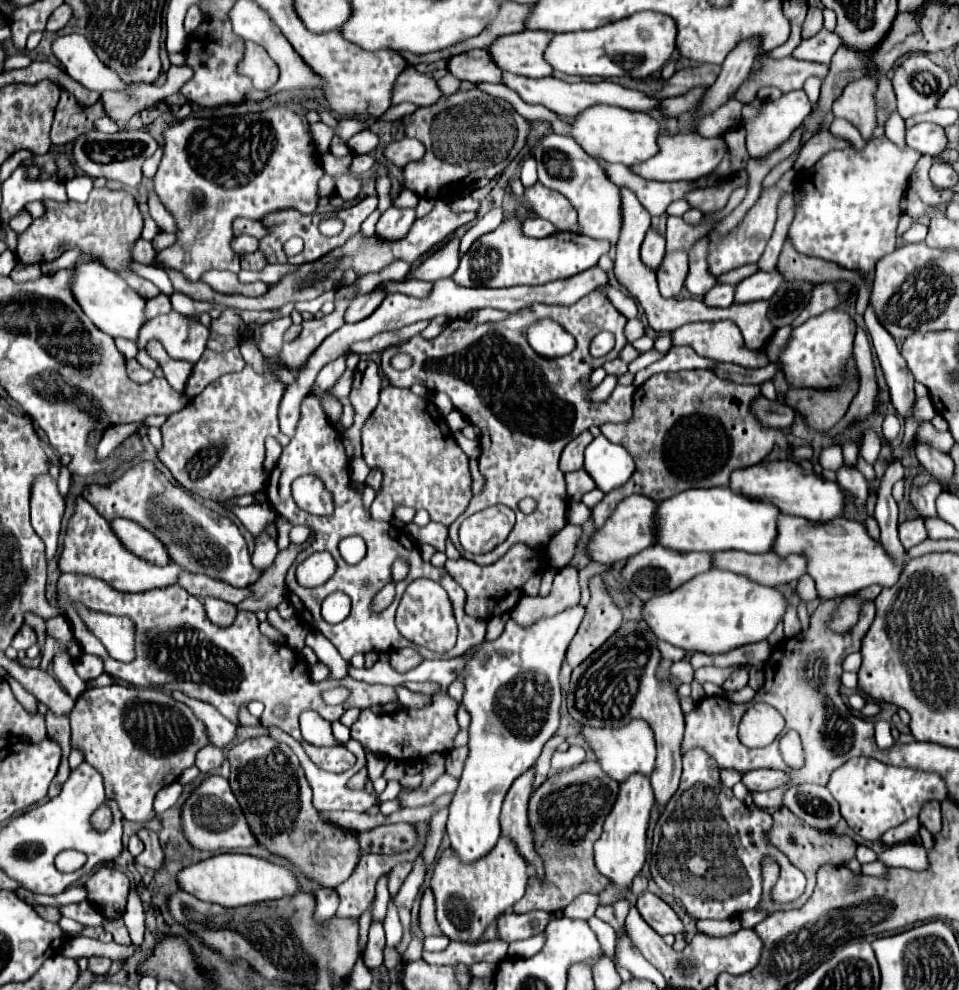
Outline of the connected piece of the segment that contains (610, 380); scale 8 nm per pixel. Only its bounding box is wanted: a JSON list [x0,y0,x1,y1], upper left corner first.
[592,375,618,401]

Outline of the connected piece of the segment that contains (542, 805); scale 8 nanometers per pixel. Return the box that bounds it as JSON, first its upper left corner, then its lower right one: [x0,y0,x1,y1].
[512,759,618,913]

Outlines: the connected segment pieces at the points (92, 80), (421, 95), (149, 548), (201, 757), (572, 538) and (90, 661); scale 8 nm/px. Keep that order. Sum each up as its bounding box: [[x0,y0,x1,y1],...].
[[52,35,126,91],[390,65,440,107],[110,519,170,565],[196,745,224,773],[546,523,582,569],[74,655,104,681]]

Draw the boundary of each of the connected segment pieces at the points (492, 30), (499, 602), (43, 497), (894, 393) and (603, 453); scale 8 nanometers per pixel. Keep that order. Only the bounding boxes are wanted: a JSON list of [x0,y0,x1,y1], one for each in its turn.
[[432,1,530,61],[446,545,544,619],[30,473,64,559],[864,303,916,419],[584,435,634,493]]

